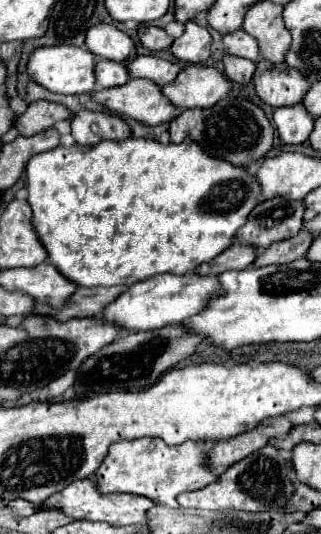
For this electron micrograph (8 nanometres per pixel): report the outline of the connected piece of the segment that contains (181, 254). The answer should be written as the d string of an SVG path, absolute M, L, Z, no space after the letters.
M127 138L121 142L99 142L95 146L79 146L73 144L69 148L65 146L57 146L49 152L43 154L35 154L29 164L27 164L27 182L29 182L29 204L33 208L33 226L43 242L43 246L47 248L49 254L49 262L53 266L57 266L57 270L69 278L71 282L75 282L77 286L131 286L137 284L139 280L147 280L151 276L163 274L163 272L171 272L171 274L187 274L193 272L199 264L203 262L211 262L215 256L219 256L223 250L227 250L233 240L237 230L247 222L247 216L251 214L251 210L261 202L259 196L259 184L255 180L255 176L251 176L245 168L241 166L233 166L227 164L225 160L219 160L215 156L211 156L209 152L203 152L203 148L199 148L199 144L195 144L195 140L183 140L181 144L161 144L157 140L147 140L147 138Z

